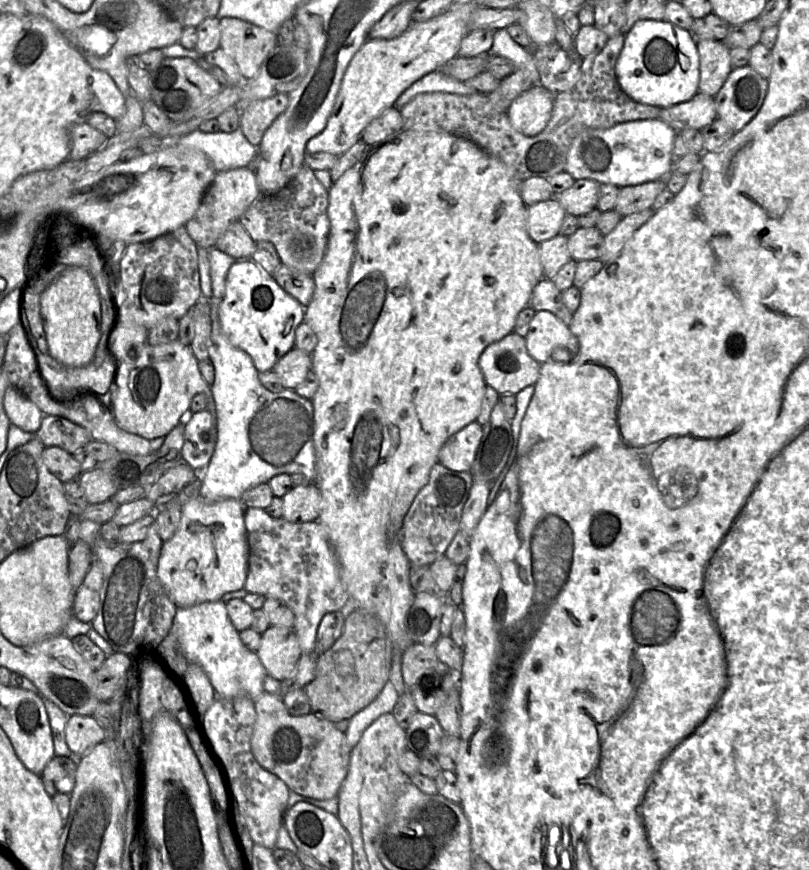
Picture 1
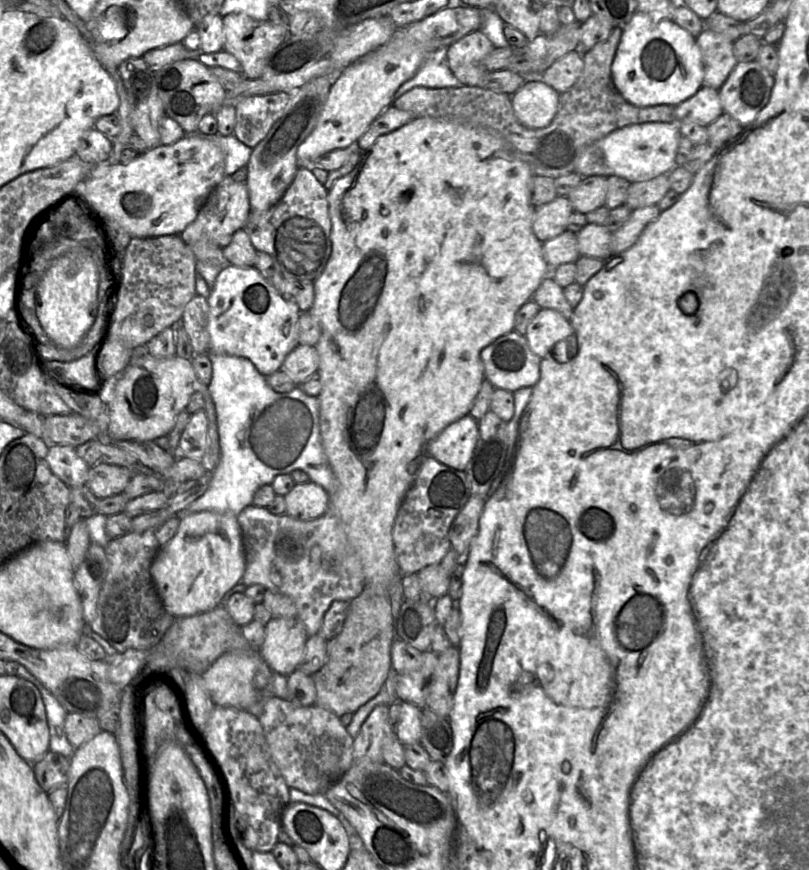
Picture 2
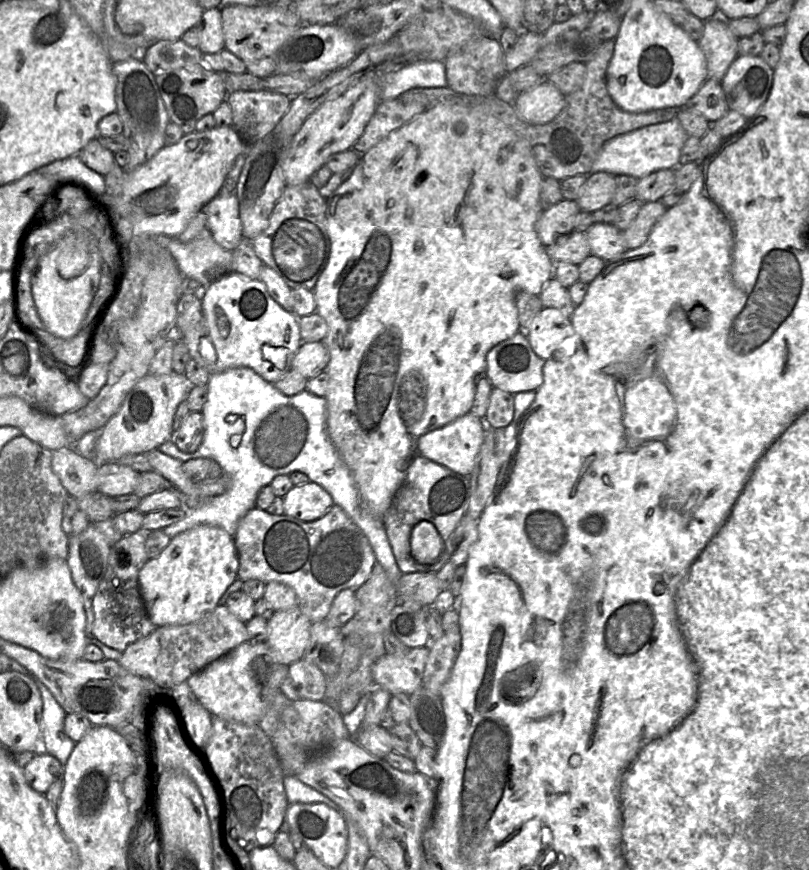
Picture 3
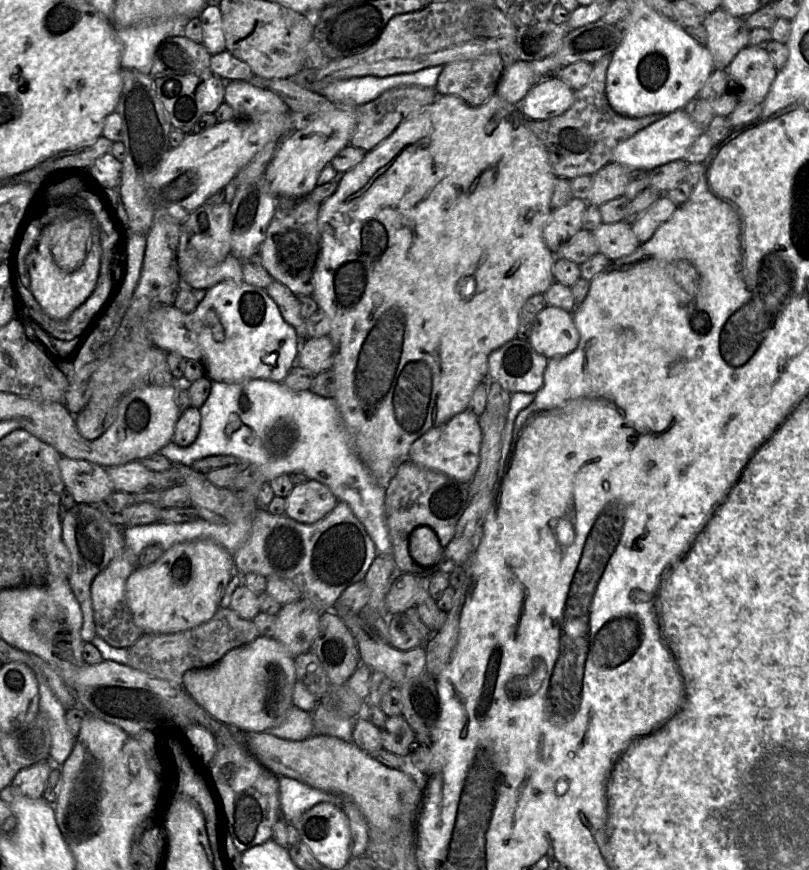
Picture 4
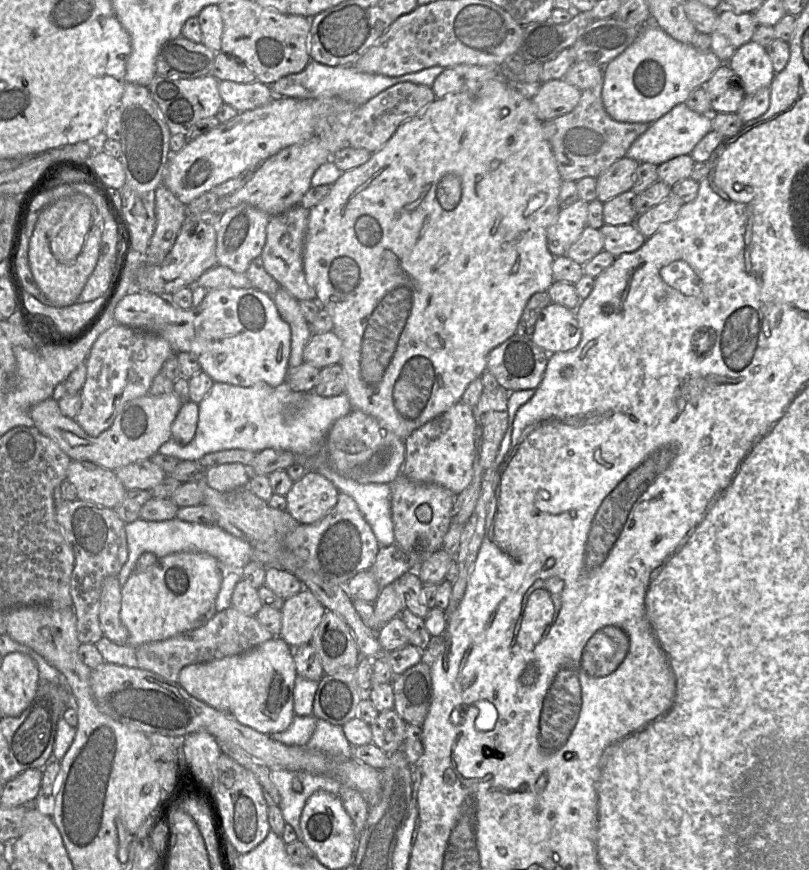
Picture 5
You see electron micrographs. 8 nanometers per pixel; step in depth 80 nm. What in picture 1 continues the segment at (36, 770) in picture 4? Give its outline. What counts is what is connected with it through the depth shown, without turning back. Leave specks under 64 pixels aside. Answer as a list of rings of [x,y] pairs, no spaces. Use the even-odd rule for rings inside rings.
[[[55,755],[40,775],[46,792],[51,797],[59,793],[70,795],[75,787],[77,767],[75,756]]]

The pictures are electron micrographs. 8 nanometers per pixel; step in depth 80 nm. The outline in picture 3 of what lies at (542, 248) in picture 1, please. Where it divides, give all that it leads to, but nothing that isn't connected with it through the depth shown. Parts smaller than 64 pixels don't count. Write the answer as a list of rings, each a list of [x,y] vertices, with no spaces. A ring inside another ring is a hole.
[[[573,230],[548,246],[547,253],[555,263],[571,263],[578,266],[591,254],[591,249],[586,234]]]

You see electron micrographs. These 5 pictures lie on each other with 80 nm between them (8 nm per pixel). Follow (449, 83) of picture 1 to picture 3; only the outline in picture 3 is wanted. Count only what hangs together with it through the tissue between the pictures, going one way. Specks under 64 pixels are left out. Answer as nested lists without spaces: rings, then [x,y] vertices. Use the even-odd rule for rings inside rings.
[[[415,61],[399,69],[381,74],[380,99],[395,99],[404,92],[416,88],[446,86],[444,61]]]

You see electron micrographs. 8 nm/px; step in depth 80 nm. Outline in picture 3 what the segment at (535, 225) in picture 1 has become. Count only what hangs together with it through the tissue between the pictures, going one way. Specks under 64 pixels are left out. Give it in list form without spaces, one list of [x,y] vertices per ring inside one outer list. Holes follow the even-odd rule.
[[[562,199],[544,210],[536,222],[538,237],[545,247],[552,245],[560,236],[574,230],[580,208],[575,200]]]

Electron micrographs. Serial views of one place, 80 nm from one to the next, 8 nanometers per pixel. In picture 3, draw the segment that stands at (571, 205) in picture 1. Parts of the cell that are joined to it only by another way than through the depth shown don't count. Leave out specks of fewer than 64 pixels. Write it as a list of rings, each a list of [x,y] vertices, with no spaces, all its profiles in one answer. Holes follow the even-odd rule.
[[[607,172],[589,173],[575,200],[580,210],[595,212],[612,203],[616,191],[616,177]]]

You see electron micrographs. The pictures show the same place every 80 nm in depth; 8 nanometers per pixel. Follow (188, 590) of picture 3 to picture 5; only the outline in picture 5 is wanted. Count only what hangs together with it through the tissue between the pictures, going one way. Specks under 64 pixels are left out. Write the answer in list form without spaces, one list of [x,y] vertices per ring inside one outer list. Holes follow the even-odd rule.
[[[180,552],[170,554],[166,557],[159,558],[157,563],[145,572],[133,573],[122,587],[122,603],[120,611],[121,621],[129,631],[128,645],[137,648],[145,643],[167,640],[179,634],[195,630],[207,624],[209,620],[212,619],[217,613],[216,599],[220,592],[222,581],[223,578],[221,577],[221,572],[219,570],[218,560],[215,557],[204,553]]]

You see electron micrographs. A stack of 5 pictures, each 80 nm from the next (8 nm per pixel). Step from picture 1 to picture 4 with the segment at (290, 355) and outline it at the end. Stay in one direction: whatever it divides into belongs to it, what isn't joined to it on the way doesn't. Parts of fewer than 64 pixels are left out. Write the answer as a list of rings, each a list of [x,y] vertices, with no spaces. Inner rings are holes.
[[[330,337],[307,338],[300,346],[296,365],[312,371],[315,375],[333,366],[334,346]]]

